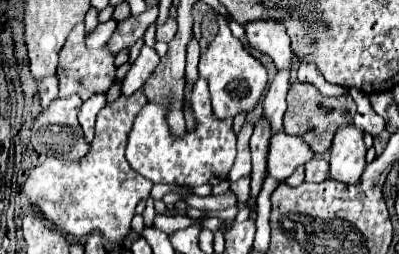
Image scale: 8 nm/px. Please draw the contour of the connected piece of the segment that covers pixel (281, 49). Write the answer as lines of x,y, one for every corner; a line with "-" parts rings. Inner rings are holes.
255,20
245,26
247,42
261,50
263,54
271,56
277,68
291,66
291,48
289,36
285,32
285,24
277,20

